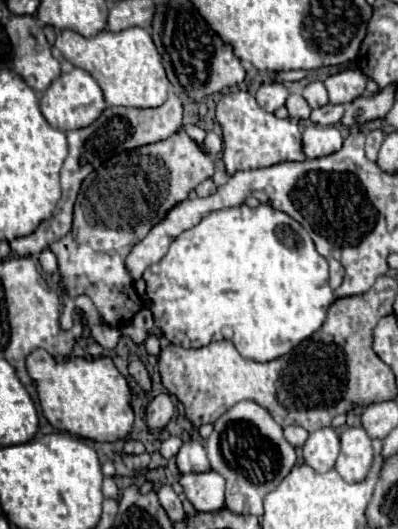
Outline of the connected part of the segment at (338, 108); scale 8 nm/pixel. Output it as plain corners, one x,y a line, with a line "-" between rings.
324,105
314,109
310,115
310,120
314,123
320,123
320,125
336,125
342,121
342,113
344,113
344,105

